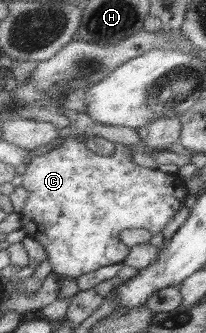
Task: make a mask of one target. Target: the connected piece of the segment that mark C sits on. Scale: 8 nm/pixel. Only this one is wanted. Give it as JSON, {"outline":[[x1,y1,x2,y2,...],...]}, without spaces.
{"outline":[[72,134,65,138,63,144,45,152,42,156,32,156,19,170,21,174,21,186,29,192,27,195,27,201,23,205,20,214,21,226,20,228,27,234,27,236,36,240,39,245,43,247,47,254,47,260,51,264,51,270,55,274,66,276,67,278,77,278,81,274,91,272,99,269,101,266,109,266,109,264,116,264,122,262,129,252,129,248,125,247,117,238,117,232,123,230,123,228,145,228,151,235,160,232,171,219,173,214,184,206,185,196,188,194,188,190,185,187,184,180,180,178,172,169,159,167,155,170,149,168,141,168,141,166,135,165,132,162,131,151,127,146,121,144,115,144,116,148,111,156,97,156,87,150,83,142,77,142,76,138,72,138]]}

